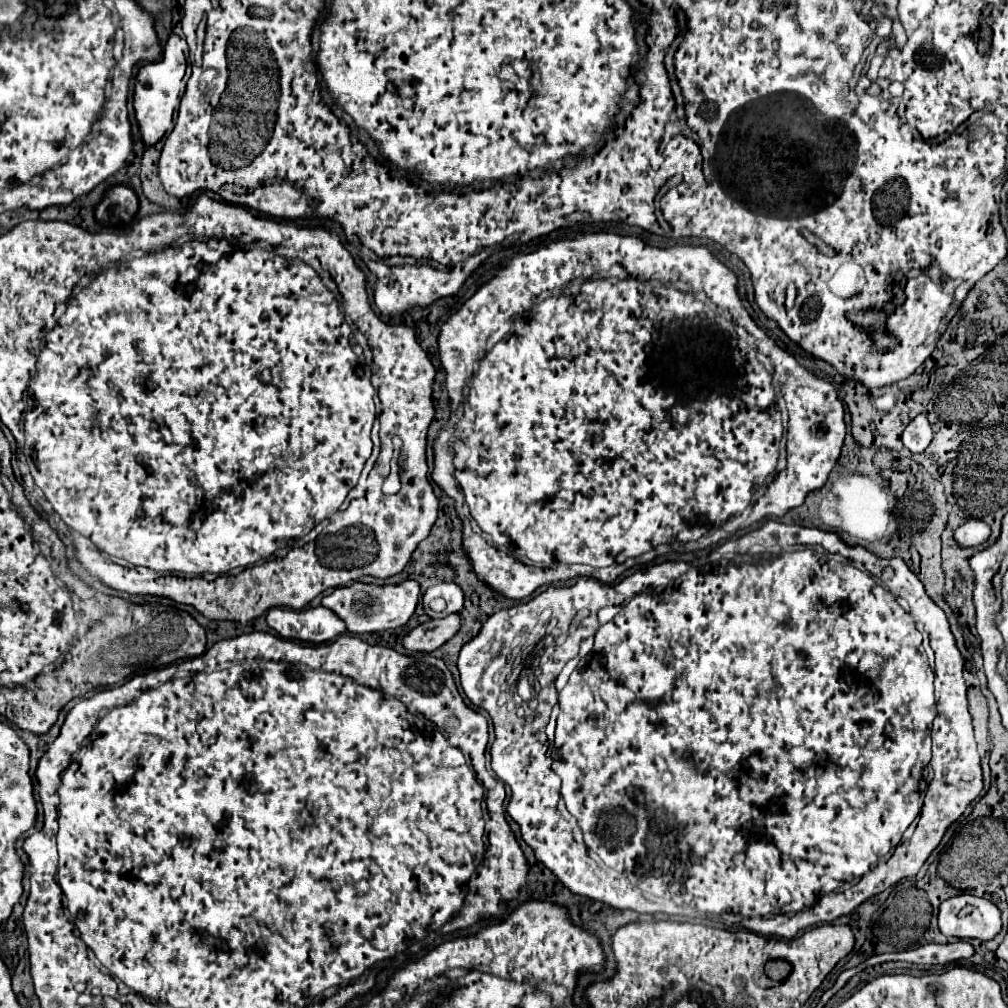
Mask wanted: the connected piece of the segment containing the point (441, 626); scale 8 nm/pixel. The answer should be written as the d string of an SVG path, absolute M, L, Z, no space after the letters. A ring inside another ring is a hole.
M458 613L446 615L442 619L430 619L418 625L416 629L412 629L404 637L404 647L410 651L432 653L440 645L444 645L448 639L452 639L460 631L460 625L462 625L462 619Z

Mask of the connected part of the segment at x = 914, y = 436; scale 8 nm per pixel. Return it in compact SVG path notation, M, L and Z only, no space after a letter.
M922 413L918 417L914 417L908 427L904 429L904 435L902 435L902 441L904 441L904 447L912 453L922 453L930 441L932 441L932 427L928 423L928 417Z

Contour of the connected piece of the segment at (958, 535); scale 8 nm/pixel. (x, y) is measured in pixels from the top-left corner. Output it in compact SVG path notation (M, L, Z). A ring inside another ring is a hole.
M966 521L954 533L954 539L960 545L980 545L988 537L990 537L990 529L986 529L986 523L982 521Z

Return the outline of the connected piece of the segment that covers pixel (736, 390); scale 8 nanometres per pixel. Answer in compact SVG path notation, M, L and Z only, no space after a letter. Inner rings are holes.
M602 231L602 233L584 233L574 239L557 240L549 244L548 247L539 248L534 253L514 256L510 263L506 263L506 267L500 269L500 273L494 279L484 283L444 323L444 327L440 331L440 337L438 337L438 351L440 351L442 367L446 369L446 389L448 389L448 395L450 395L450 401L452 401L452 411L456 411L462 405L464 391L466 391L468 383L470 383L470 395L464 401L464 417L460 419L460 423L458 423L458 427L454 431L454 451L452 451L450 425L446 429L442 429L438 439L436 439L432 479L446 491L446 495L450 495L456 501L456 511L463 523L463 547L466 549L468 557L472 559L472 567L474 567L476 575L482 577L482 581L486 581L494 591L498 591L498 593L502 593L502 595L506 595L510 599L528 597L534 589L550 583L550 579L574 577L572 569L568 571L566 565L564 565L564 569L556 569L556 571L548 569L548 567L556 567L558 563L584 563L584 565L592 565L592 567L606 567L606 569L594 569L596 575L592 575L592 577L596 577L596 579L600 579L604 583L610 583L620 573L624 573L624 565L616 565L616 563L624 563L628 557L638 557L638 555L658 547L660 543L668 543L672 539L674 541L682 541L682 543L696 541L710 527L718 527L724 521L728 521L730 517L740 515L748 507L754 491L776 469L778 445L780 445L780 439L782 439L782 421L780 421L780 411L778 411L778 407L774 403L774 391L772 391L772 385L770 385L772 379L770 379L770 373L756 359L756 350L757 355L762 354L772 361L775 373L782 372L782 375L788 377L788 395L786 395L788 397L786 399L788 401L788 417L790 417L788 431L786 431L786 459L788 459L788 465L766 487L766 493L754 505L750 505L750 509L746 513L746 519L744 519L746 525L762 521L764 517L782 517L788 509L802 505L810 491L820 489L826 483L828 473L832 471L836 459L840 457L840 449L842 449L842 443L844 443L844 437L846 437L844 407L838 401L838 395L836 395L834 387L828 381L822 381L822 379L814 377L810 371L806 371L804 367L800 367L788 353L784 353L770 337L766 337L756 327L756 323L750 319L748 311L740 305L740 299L738 299L738 293L736 293L736 275L724 263L720 263L706 247L656 249L656 247L650 247L650 245L642 243L635 236L622 236L613 232L609 233L609 231ZM612 265L622 265L626 269L626 273L628 273L628 279L608 277L608 279L596 279L596 281L584 283L584 285L580 285L578 289L572 289L572 291L562 289L570 281L574 281L576 277L606 277L606 273L612 269ZM556 287L562 289L562 291L556 291L546 301L538 303L534 307L534 311L530 311L528 315L518 317L514 321L514 327L512 327L512 317L516 317L516 313L524 313L526 311L524 307L530 307L540 293L554 291ZM734 321L738 325L742 325L756 339L756 347L750 341L750 335L746 335ZM510 327L512 327L510 335L504 337L500 343L496 343L488 351L488 339L498 329L506 329L508 331ZM480 359L482 359L480 371L474 375L474 363L480 361ZM470 513L476 519L476 523L480 525L480 529L484 533L492 535L496 545L508 547L516 557L528 557L532 561L532 565L535 566L534 569L532 567L530 569L518 569L518 563L522 565L522 561L518 561L506 549L496 547L488 535L476 533L471 527Z

